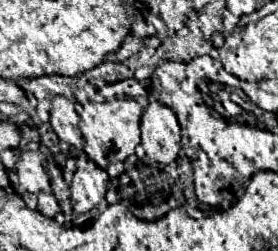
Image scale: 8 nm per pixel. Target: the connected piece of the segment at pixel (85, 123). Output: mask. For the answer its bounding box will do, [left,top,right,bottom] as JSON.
[78,100,142,168]

